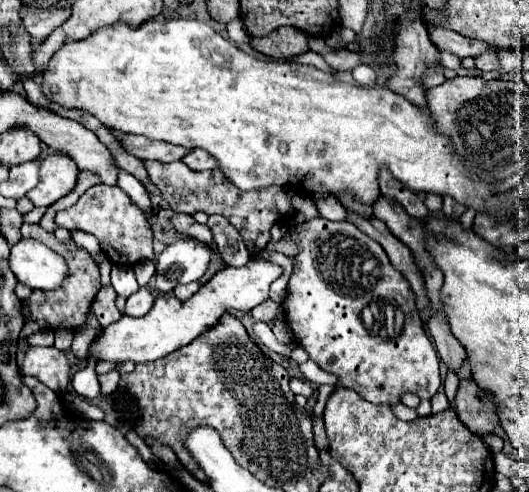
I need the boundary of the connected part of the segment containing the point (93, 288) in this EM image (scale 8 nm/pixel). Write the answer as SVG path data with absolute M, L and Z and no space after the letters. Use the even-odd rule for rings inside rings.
M22 223L20 227L22 237L30 237L36 239L48 247L52 247L54 251L58 251L60 255L64 255L64 259L68 261L68 281L64 283L64 287L60 287L60 291L48 291L48 295L44 295L44 291L32 291L30 299L24 301L24 315L26 315L26 323L22 329L22 339L26 339L30 333L40 331L40 329L72 329L76 331L84 321L86 321L86 313L100 289L100 271L98 265L92 261L92 257L84 251L78 249L74 243L62 245L60 241L56 241L54 233L44 231L40 225L30 225L30 223Z

